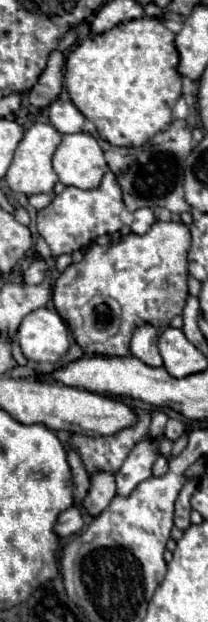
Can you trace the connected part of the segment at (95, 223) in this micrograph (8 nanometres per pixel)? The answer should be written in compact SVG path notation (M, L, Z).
M108 171L100 183L100 187L82 191L76 187L66 187L60 195L54 195L48 207L38 209L38 233L44 237L44 241L50 245L50 251L54 257L62 253L72 253L86 245L88 241L100 237L100 235L112 235L122 229L120 211L124 209L120 185L116 181L116 175Z

